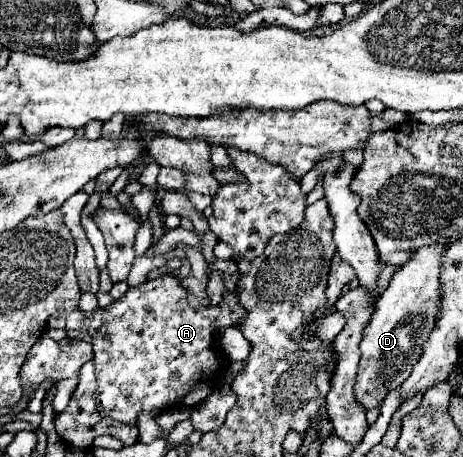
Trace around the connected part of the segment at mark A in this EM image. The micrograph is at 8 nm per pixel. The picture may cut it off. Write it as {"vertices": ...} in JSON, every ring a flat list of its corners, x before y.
{"vertices":[[215,258,215,260,213,260,213,266,209,266,209,270,211,270,211,268,221,270,223,280,225,280,225,294,223,294,223,296,225,296,227,300,225,300,221,306,209,306,209,308,193,310,193,308,189,308,189,304,187,304,187,290,179,286,179,278,173,278,173,276,159,276,159,278,155,278,155,280,147,280,147,282,143,282,143,284,139,284,139,286,129,288,119,300,115,300,115,302,109,304,107,308,97,308,97,310,93,310,93,312,83,312,81,308,71,310,71,312,69,312,69,310,59,310,59,312,55,312,55,314,47,320,47,328,83,330,83,332,89,332,94,338,94,343,92,343,92,345,94,350,95,372,97,372,97,390,99,390,97,408,99,408,101,414,105,414,105,416,109,416,109,418,113,418,113,420,125,422,125,424,135,424,135,418,137,418,139,412,149,412,149,414,157,416,159,410,165,410,165,408,169,408,169,406,189,406,189,408,191,408,191,406,195,406,195,404,199,404,199,402,203,402,203,400,207,398,207,394,209,394,211,388,215,386,217,376,219,376,219,372,221,372,221,368,223,368,223,360,219,358,219,354,217,354,217,350,215,350,215,346,213,346,215,332,217,332,219,326,235,326,237,320,245,316,245,312,243,312,243,308,239,306,237,298,233,298,235,284,237,284,237,280,239,280,239,274,237,274,237,270,235,270,235,262,231,262,231,260,217,260,217,258]]}

